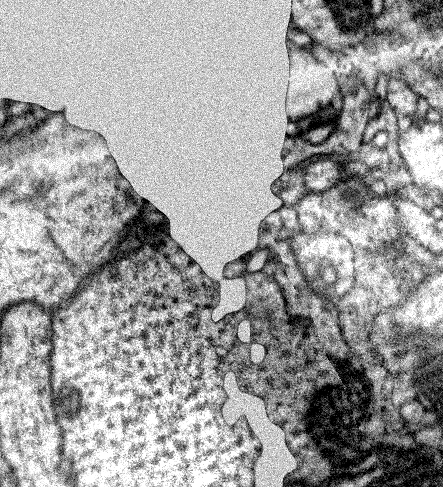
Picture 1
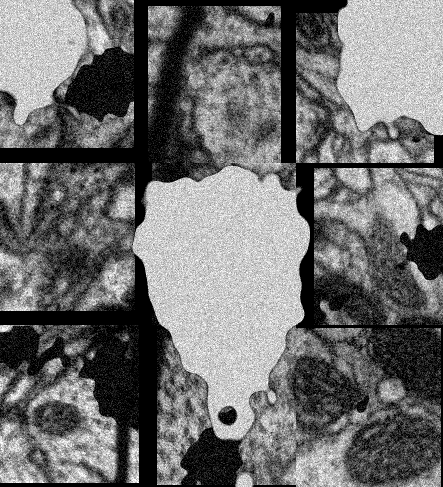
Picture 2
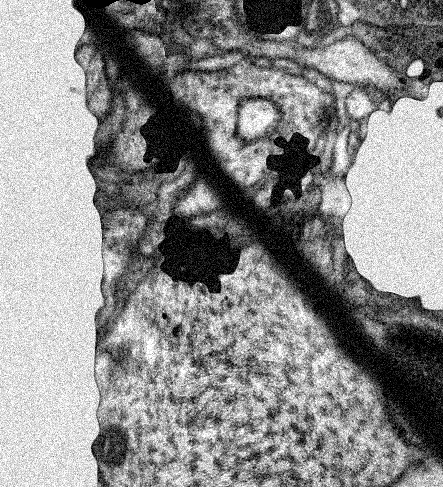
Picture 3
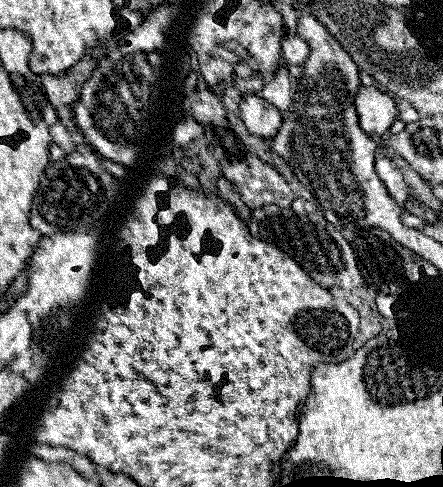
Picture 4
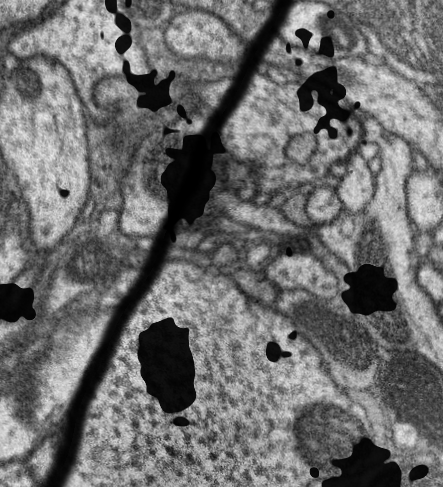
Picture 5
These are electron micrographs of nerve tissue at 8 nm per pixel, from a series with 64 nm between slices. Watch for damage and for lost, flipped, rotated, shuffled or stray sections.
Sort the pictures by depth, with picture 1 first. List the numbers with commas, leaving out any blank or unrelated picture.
1, 3, 2, 5, 4

